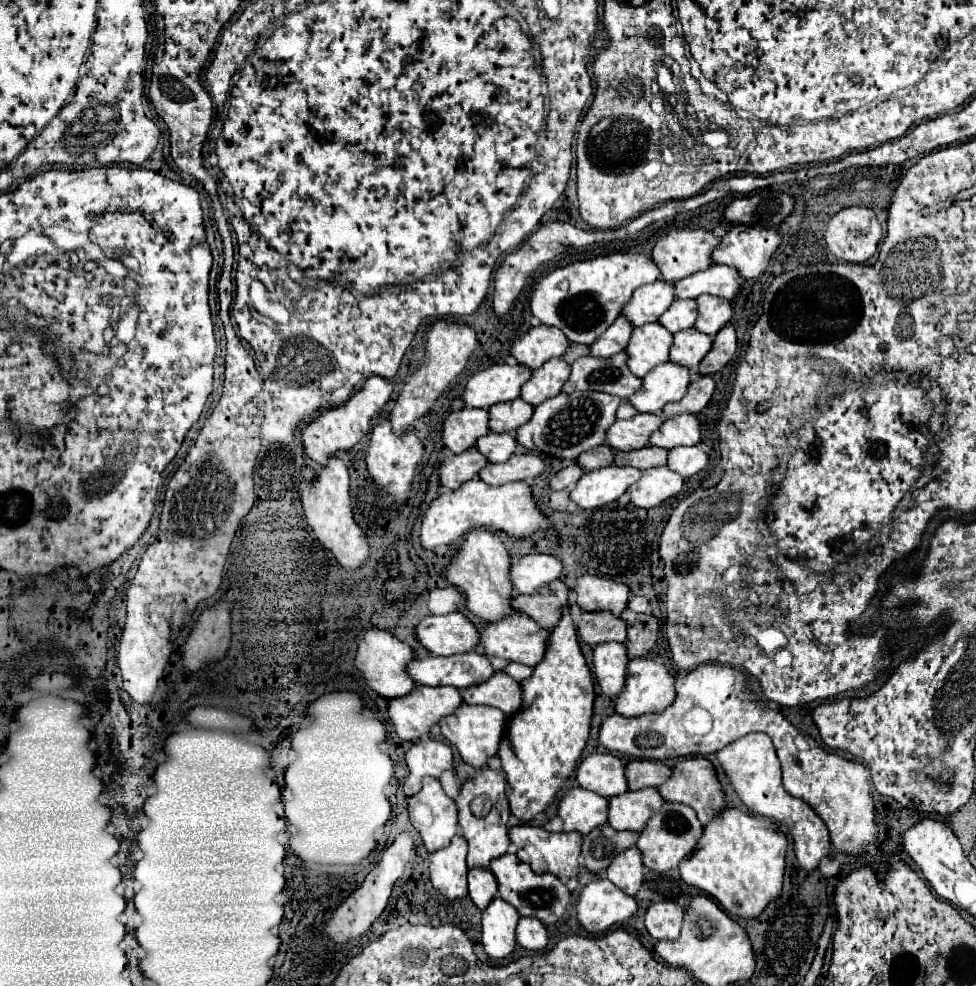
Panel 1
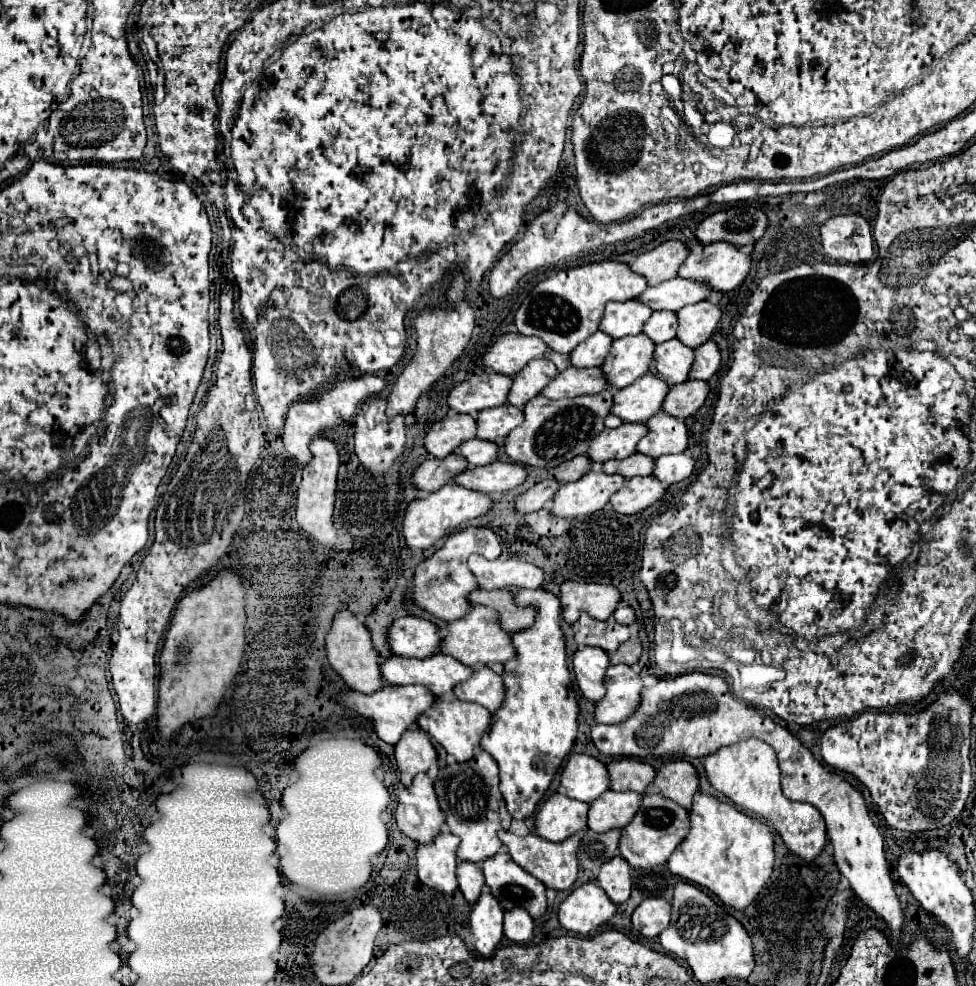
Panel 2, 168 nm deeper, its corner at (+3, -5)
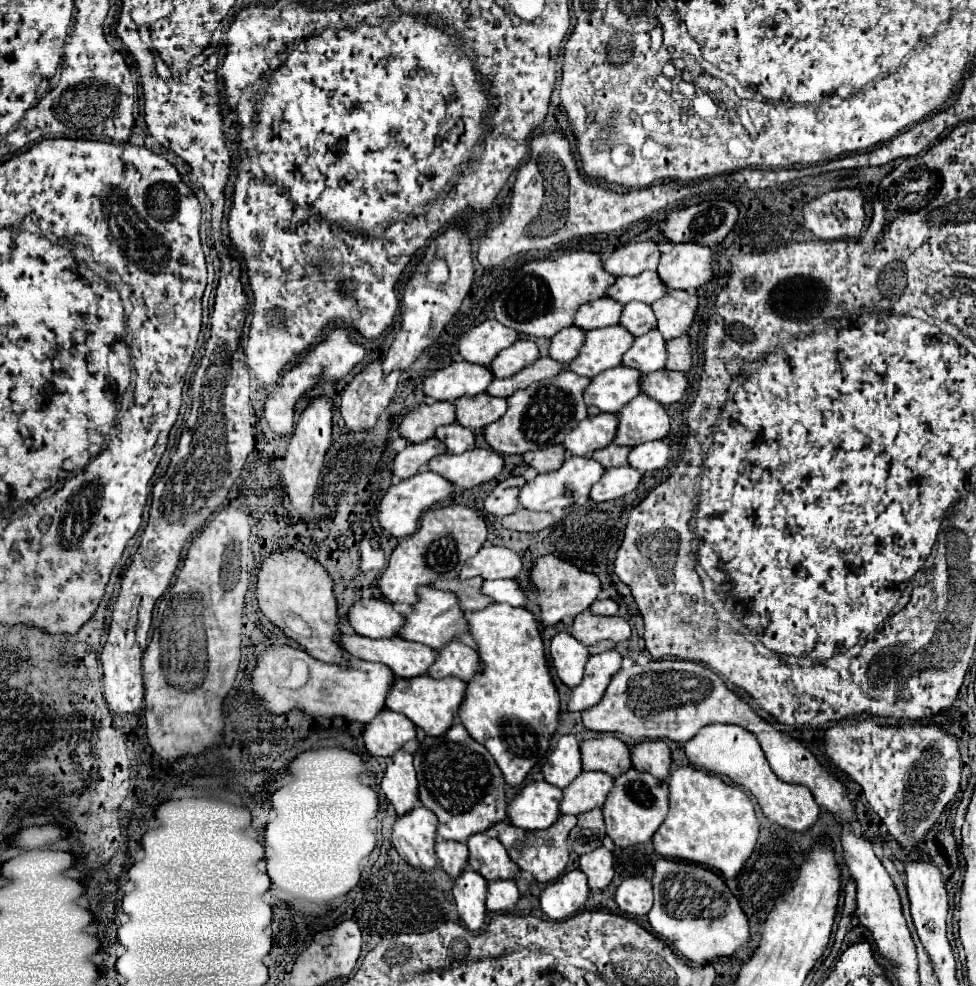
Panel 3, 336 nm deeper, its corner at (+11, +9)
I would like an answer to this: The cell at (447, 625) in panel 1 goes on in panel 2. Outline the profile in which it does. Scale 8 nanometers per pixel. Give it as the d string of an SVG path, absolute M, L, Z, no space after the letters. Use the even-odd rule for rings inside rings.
M416 616L394 618L388 626L388 648L396 656L414 656L426 658L436 654L436 634L438 628Z

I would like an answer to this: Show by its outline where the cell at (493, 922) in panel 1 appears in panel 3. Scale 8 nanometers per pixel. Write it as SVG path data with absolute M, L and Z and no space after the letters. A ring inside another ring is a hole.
M470 868L464 870L454 880L452 894L458 914L466 924L466 928L470 928L472 932L480 932L486 924L486 892L488 892L488 882Z

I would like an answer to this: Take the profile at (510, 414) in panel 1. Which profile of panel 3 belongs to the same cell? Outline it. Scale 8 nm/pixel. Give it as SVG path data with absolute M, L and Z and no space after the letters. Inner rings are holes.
M488 392L476 396L462 396L456 402L456 422L478 430L492 424L496 418L502 418L506 412L506 400L494 398Z

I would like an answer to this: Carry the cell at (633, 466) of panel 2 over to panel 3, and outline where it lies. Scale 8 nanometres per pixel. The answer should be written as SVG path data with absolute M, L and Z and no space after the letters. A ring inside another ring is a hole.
M608 444L600 450L596 450L592 454L594 460L598 460L604 468L610 468L610 466L626 466L628 464L628 452L632 448L628 446L618 446L618 444Z

